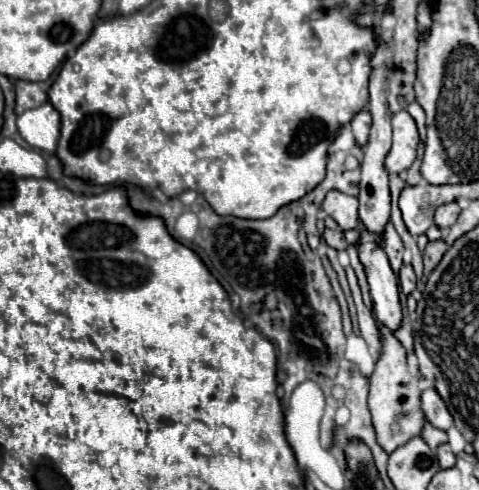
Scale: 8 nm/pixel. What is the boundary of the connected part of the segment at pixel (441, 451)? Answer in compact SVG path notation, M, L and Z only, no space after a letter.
M446 443L440 445L440 447L436 449L436 453L438 453L438 461L440 461L442 469L450 469L450 467L456 465L456 455L452 453L450 445L446 445Z

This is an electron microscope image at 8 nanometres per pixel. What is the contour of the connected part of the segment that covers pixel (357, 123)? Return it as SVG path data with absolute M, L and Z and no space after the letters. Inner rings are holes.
M366 109L358 111L354 117L352 117L352 131L354 131L354 137L358 141L358 145L366 145L368 141L368 131L370 131L370 113Z

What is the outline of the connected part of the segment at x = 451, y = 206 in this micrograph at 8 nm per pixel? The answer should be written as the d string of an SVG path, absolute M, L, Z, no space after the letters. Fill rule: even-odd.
M446 203L446 205L440 205L434 213L434 225L442 231L450 229L454 225L454 221L458 219L460 215L460 207L456 203Z

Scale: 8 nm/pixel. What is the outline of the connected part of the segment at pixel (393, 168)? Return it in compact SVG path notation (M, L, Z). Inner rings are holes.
M398 111L392 115L392 131L394 131L392 147L390 153L386 155L384 165L390 173L402 173L416 159L418 129L408 111Z

